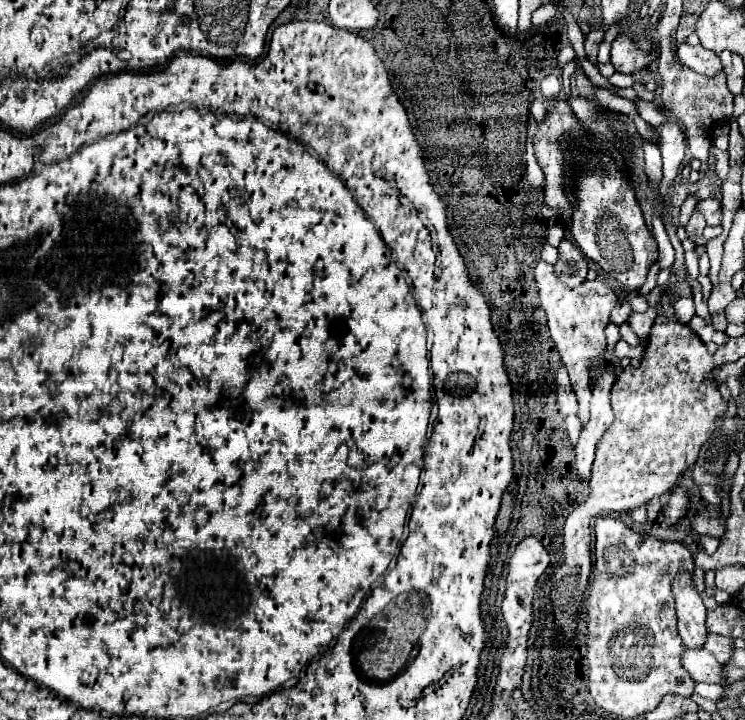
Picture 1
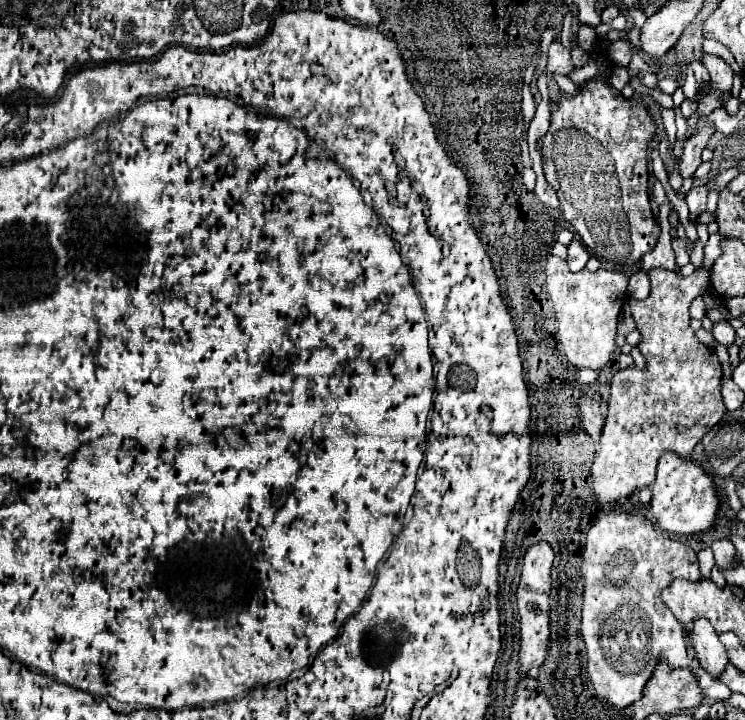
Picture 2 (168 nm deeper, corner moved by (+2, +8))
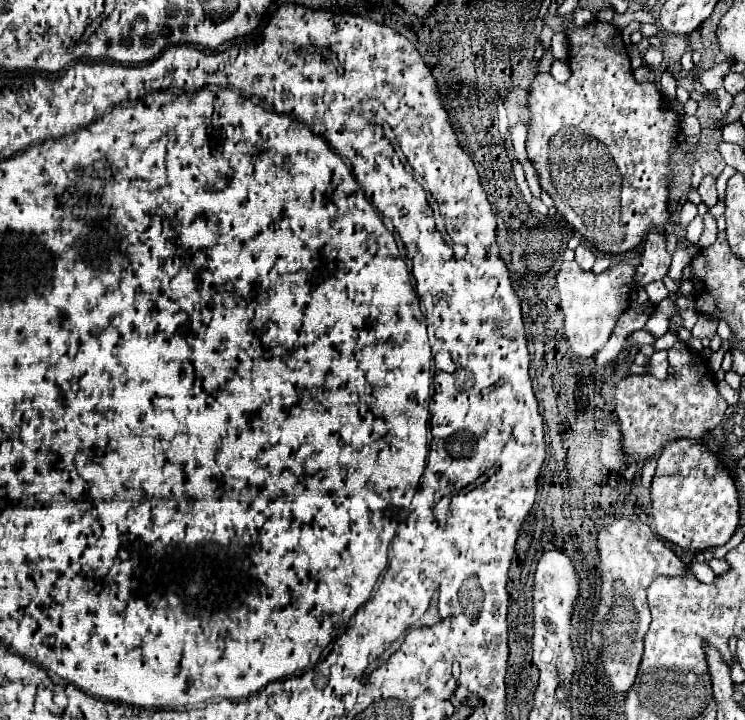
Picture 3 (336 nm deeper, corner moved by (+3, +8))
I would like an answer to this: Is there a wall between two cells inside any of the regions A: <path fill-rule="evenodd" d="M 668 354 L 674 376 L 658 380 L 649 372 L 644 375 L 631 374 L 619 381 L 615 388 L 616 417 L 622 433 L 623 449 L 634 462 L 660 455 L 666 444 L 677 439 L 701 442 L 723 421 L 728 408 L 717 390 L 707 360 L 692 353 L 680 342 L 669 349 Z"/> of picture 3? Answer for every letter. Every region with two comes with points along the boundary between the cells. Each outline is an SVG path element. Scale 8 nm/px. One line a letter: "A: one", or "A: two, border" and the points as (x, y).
A: one

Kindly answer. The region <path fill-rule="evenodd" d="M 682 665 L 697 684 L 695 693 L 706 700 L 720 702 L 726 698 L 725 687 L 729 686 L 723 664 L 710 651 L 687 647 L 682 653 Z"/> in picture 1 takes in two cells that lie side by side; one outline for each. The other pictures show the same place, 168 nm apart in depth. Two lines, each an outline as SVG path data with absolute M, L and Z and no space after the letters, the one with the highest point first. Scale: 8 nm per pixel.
M687 647L682 653L682 665L697 683L718 684L728 687L729 681L723 671L723 664L710 651L698 647Z
M697 683L695 685L695 693L699 696L703 696L706 700L712 700L712 702L720 702L726 698L725 687L718 684L711 683Z

